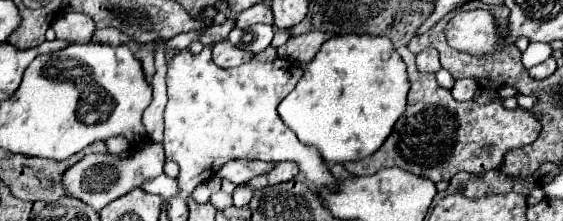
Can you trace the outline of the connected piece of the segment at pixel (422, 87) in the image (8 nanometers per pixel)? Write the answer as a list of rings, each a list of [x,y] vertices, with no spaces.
[[[404,48],[398,50],[406,64],[410,90],[406,112],[398,118],[388,140],[372,154],[362,160],[344,162],[344,168],[358,176],[376,174],[382,168],[404,168],[416,176],[430,178],[432,182],[450,180],[456,172],[480,174],[498,168],[506,150],[522,148],[532,144],[540,134],[540,122],[528,110],[506,110],[502,102],[476,104],[476,102],[456,102],[450,90],[440,88],[434,76],[420,76],[416,72],[414,54]]]

